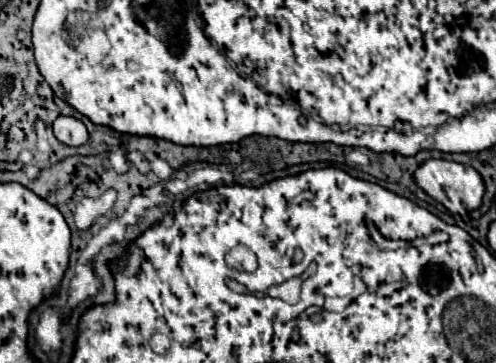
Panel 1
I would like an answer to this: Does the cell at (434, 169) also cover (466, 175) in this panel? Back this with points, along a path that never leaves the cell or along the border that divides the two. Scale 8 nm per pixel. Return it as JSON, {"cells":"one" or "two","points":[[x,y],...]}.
{"cells":"one","points":[[464,178]]}

